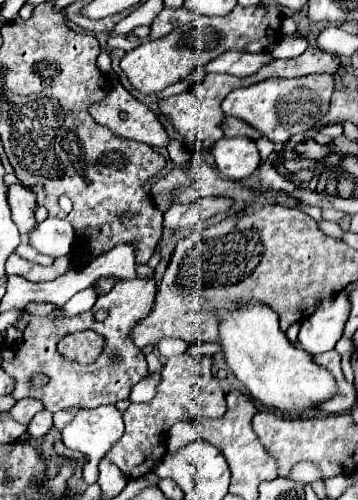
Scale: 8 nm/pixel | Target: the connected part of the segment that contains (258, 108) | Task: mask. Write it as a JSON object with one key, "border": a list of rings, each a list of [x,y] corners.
{"border":[[[326,73],[304,75],[294,79],[268,79],[228,93],[226,99],[222,101],[222,111],[226,115],[250,123],[272,143],[280,145],[286,143],[292,135],[312,129],[320,121],[320,115],[328,111],[332,89],[334,89],[334,77]]]}

